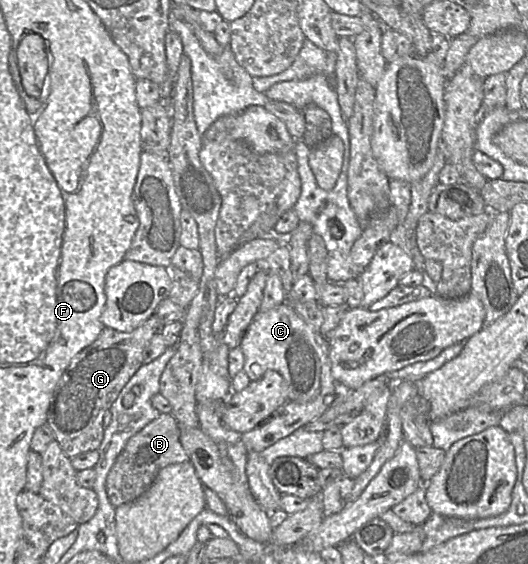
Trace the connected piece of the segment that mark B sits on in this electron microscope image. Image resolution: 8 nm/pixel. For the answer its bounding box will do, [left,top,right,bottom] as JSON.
[106,414,189,508]

